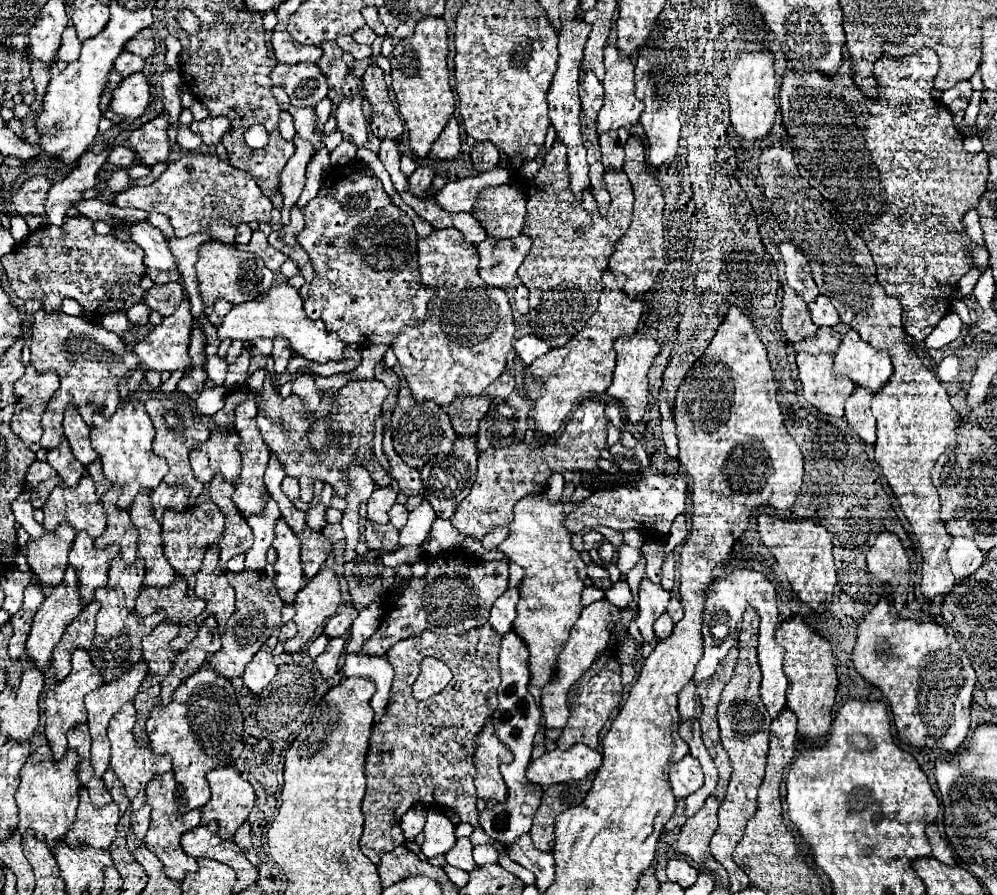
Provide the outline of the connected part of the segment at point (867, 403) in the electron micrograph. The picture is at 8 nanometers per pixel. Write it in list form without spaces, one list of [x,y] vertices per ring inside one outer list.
[[[855,388],[845,403],[845,418],[852,430],[863,442],[875,444],[875,418],[871,414],[873,394],[867,388]]]

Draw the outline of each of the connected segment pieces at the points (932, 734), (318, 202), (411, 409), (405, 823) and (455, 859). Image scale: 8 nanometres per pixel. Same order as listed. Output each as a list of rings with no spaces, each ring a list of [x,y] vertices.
[[[883,598],[873,606],[873,610],[863,618],[863,622],[857,628],[853,664],[855,664],[855,670],[869,684],[879,688],[883,696],[891,702],[891,712],[893,712],[897,736],[901,742],[915,748],[937,748],[949,754],[955,754],[959,750],[959,746],[965,740],[965,728],[969,728],[971,724],[969,710],[971,710],[973,690],[977,684],[977,674],[981,670],[981,662],[969,660],[969,656],[961,652],[959,636],[955,632],[949,632],[945,622],[921,624],[917,620],[901,620],[891,612],[889,602]]]
[[[347,164],[347,166],[335,166],[329,170],[325,182],[321,184],[319,194],[305,206],[303,210],[305,214],[305,228],[303,232],[297,236],[297,242],[305,248],[305,252],[309,254],[313,266],[315,266],[315,278],[309,286],[309,298],[303,302],[303,308],[307,312],[307,316],[311,320],[323,320],[327,330],[337,332],[337,336],[345,342],[345,344],[359,344],[361,348],[367,348],[371,344],[391,344],[391,340],[395,340],[395,336],[401,332],[403,326],[409,324],[421,324],[421,320],[425,320],[425,312],[427,312],[427,304],[429,300],[437,294],[437,288],[425,288],[421,286],[421,272],[419,272],[419,264],[417,264],[417,232],[413,226],[413,220],[399,208],[393,204],[393,200],[385,194],[381,180],[363,164]]]
[[[409,388],[399,390],[397,406],[393,408],[393,418],[391,418],[389,428],[393,432],[395,452],[403,458],[405,464],[409,464],[411,468],[417,468],[417,470],[423,464],[427,464],[433,456],[437,456],[441,452],[451,452],[453,440],[457,438],[457,432],[453,430],[449,416],[433,400],[417,402],[411,396]]]
[[[415,806],[403,816],[401,828],[403,828],[403,834],[405,834],[407,842],[415,840],[415,836],[423,830],[425,820],[427,820],[427,808],[425,806]]]
[[[459,838],[457,844],[445,854],[447,864],[471,872],[473,868],[477,868],[477,864],[475,864],[475,860],[473,860],[473,856],[471,856],[471,850],[473,850],[473,846],[471,846],[469,838]]]

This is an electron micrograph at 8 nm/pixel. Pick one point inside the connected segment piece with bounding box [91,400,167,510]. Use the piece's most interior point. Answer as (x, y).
(123, 442)

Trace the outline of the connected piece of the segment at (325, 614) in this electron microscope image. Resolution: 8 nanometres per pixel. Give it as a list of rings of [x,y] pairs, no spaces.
[[[331,568],[319,570],[319,574],[313,576],[309,584],[297,592],[297,614],[293,618],[297,624],[297,636],[285,642],[285,652],[293,654],[307,646],[315,632],[323,628],[325,622],[337,612],[339,604],[339,580],[335,572]]]

